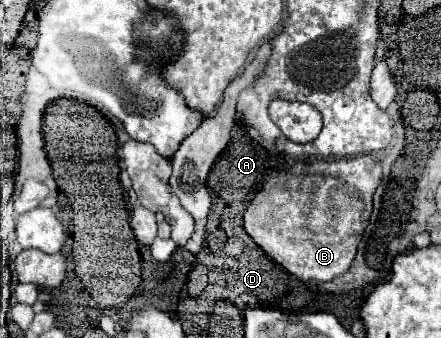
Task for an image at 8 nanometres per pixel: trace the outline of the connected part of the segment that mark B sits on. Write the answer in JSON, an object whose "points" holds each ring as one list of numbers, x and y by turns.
{"points":[[372,155,324,161,324,165,298,165,298,169,290,171,286,179,270,179,264,183,264,187,256,193,256,199,252,199,250,207,244,213,244,229,256,245,260,245,294,277,302,281,332,281,334,277,348,271,356,255,358,241,372,211,372,193,376,191,380,179,382,167,380,161,376,161]]}

